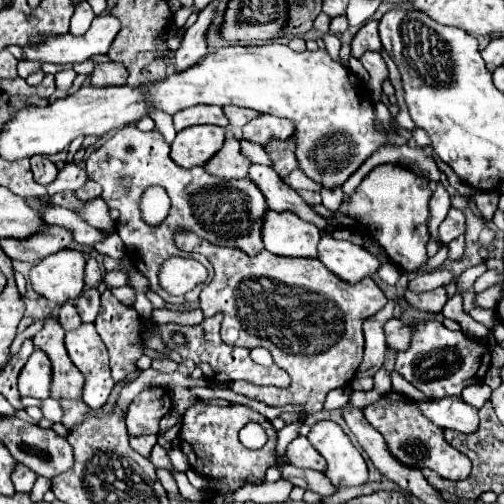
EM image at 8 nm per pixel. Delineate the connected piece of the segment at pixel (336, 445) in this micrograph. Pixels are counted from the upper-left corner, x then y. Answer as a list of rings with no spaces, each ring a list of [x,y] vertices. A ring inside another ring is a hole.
[[[318,421],[310,431],[310,441],[312,447],[326,459],[326,477],[336,487],[366,483],[366,461],[338,423]]]

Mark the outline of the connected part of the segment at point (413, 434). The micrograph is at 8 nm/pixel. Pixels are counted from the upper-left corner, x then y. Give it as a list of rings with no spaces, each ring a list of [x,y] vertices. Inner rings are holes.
[[[408,399],[406,405],[402,403],[398,407],[380,407],[380,403],[374,403],[364,409],[364,417],[376,431],[382,433],[388,453],[402,465],[414,469],[432,469],[434,473],[450,481],[460,481],[470,475],[470,459],[446,443],[444,431],[430,419],[424,419],[416,401]]]

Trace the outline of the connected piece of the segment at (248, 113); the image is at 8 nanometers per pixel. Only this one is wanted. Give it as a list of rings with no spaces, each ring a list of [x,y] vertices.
[[[224,107],[226,117],[230,119],[232,127],[244,127],[248,121],[252,121],[254,117],[258,117],[260,113],[254,109],[240,109],[240,107]]]

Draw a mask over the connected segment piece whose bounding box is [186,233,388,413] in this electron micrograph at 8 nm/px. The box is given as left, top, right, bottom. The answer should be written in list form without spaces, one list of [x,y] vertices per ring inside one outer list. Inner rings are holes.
[[[194,233],[186,237],[186,249],[208,257],[214,267],[214,279],[206,289],[238,291],[238,299],[200,299],[204,317],[212,317],[214,311],[224,311],[222,339],[229,346],[245,346],[250,350],[264,347],[274,355],[274,363],[282,367],[290,379],[290,389],[260,389],[256,399],[268,405],[300,403],[304,411],[318,413],[332,389],[346,387],[356,369],[362,363],[364,335],[362,323],[386,305],[386,295],[372,279],[348,287],[332,271],[328,271],[318,259],[290,259],[276,257],[262,251],[256,259],[234,251],[234,247],[216,247]],[[240,283],[240,285],[224,285]]]

